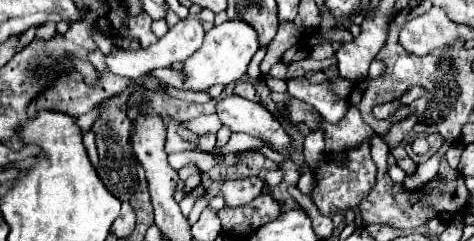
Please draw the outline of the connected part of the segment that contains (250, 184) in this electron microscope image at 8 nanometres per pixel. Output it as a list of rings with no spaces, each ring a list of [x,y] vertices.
[[[250,176],[244,180],[226,180],[222,186],[222,196],[226,206],[242,206],[252,202],[264,190],[264,180],[258,176]]]

